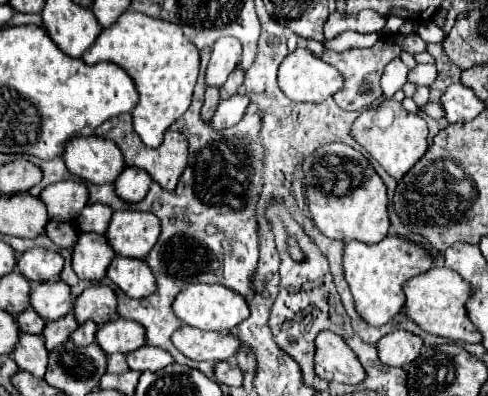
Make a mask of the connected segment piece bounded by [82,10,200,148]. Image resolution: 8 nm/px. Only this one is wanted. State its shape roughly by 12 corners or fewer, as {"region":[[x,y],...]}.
{"region":[[134,12],[82,54],[116,62],[138,90],[150,148],[188,110],[200,66],[180,26]]}

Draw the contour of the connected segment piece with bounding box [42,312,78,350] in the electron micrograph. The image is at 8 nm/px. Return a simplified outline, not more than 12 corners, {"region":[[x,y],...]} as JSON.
{"region":[[74,314],[46,322],[42,336],[48,350],[66,342],[78,328]]}

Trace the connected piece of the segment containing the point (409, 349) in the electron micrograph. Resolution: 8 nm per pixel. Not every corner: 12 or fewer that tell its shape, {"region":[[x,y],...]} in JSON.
{"region":[[390,332],[378,344],[386,366],[408,366],[422,340],[410,332]]}

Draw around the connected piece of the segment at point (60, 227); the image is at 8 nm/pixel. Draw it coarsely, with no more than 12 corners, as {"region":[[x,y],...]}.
{"region":[[50,220],[44,234],[58,248],[72,248],[78,232],[70,222]]}

